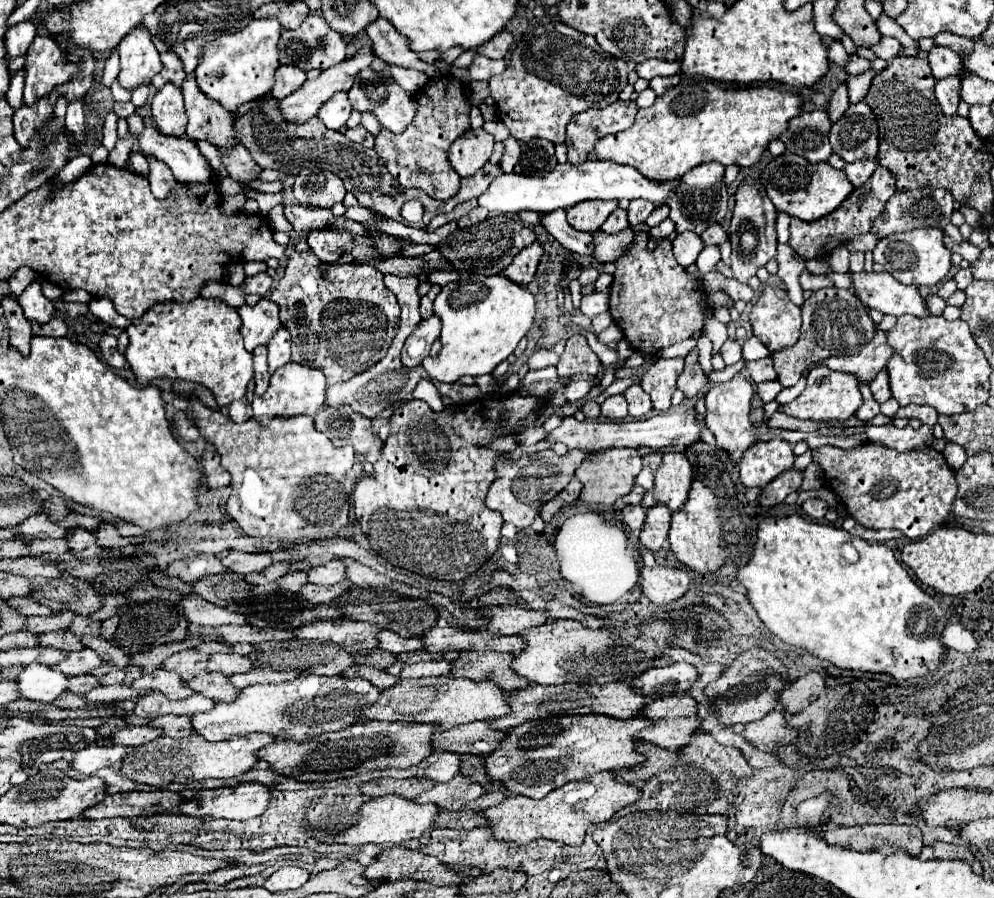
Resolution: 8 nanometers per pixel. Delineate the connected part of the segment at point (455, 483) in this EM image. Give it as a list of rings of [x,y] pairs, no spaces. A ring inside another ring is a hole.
[[[514,393],[508,399],[484,397],[472,405],[460,405],[454,415],[446,411],[434,413],[428,403],[418,399],[398,407],[390,417],[392,433],[383,445],[382,459],[374,465],[374,477],[364,477],[354,489],[354,511],[372,549],[390,565],[442,581],[462,581],[488,563],[500,545],[504,519],[498,511],[490,511],[484,505],[496,475],[492,469],[492,451],[482,445],[494,439],[494,427],[514,427],[528,413],[538,411],[540,403],[544,405],[538,397],[520,397]]]

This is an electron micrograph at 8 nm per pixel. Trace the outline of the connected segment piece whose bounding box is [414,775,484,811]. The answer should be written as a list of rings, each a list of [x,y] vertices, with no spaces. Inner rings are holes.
[[[456,775],[448,783],[434,785],[430,791],[420,793],[414,801],[416,803],[434,803],[440,809],[444,807],[446,811],[456,811],[456,809],[472,803],[474,799],[478,799],[482,793],[484,791],[478,783],[472,783],[468,777]]]

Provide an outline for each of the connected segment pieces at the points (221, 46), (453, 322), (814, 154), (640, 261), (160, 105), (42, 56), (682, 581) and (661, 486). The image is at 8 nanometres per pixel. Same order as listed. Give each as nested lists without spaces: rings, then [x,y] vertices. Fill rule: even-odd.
[[[254,19],[244,29],[224,35],[202,49],[200,65],[194,73],[198,87],[204,95],[218,101],[230,113],[238,113],[238,107],[270,95],[274,87],[274,73],[280,67],[278,39],[282,27],[276,19]]]
[[[464,273],[460,275],[458,281],[444,285],[434,299],[434,315],[440,317],[442,321],[442,333],[440,333],[442,349],[438,357],[424,359],[422,367],[426,369],[430,379],[436,379],[442,383],[456,383],[464,375],[480,377],[480,375],[492,373],[494,367],[502,363],[516,349],[520,339],[532,327],[534,313],[536,313],[536,301],[526,287],[518,287],[518,283],[512,283],[504,275],[484,277],[478,273]]]
[[[810,111],[790,119],[788,129],[780,135],[780,139],[790,153],[804,157],[808,163],[820,163],[828,161],[832,155],[828,131],[830,123],[826,111]]]
[[[636,233],[632,249],[614,263],[616,273],[610,285],[610,313],[634,351],[656,355],[664,347],[700,333],[708,303],[702,279],[690,277],[686,269],[678,265],[670,239],[658,241],[654,251],[648,251],[646,245],[648,235]]]
[[[166,83],[152,99],[152,117],[156,121],[156,129],[162,135],[170,137],[182,137],[186,131],[186,109],[184,109],[184,97],[178,87],[172,83]]]
[[[38,35],[26,53],[24,71],[24,105],[32,105],[40,97],[50,95],[58,85],[72,81],[78,65],[64,57],[54,39]]]
[[[642,567],[640,577],[642,593],[656,605],[668,605],[684,597],[690,587],[688,573],[676,567]]]
[[[666,453],[664,463],[656,469],[656,485],[644,495],[642,507],[654,507],[658,503],[666,505],[670,511],[680,511],[688,499],[694,469],[682,453]]]

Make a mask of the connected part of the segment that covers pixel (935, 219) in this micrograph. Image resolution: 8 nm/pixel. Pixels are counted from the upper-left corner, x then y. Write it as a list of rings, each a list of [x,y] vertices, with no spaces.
[[[916,189],[906,193],[894,193],[886,203],[884,213],[880,213],[872,223],[872,233],[876,233],[878,239],[884,239],[888,235],[920,227],[944,229],[950,223],[952,213],[954,213],[954,197],[952,193],[948,193],[948,189]]]

